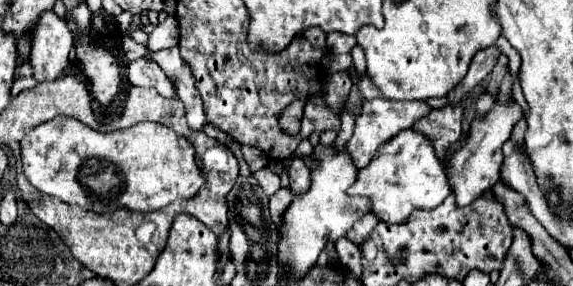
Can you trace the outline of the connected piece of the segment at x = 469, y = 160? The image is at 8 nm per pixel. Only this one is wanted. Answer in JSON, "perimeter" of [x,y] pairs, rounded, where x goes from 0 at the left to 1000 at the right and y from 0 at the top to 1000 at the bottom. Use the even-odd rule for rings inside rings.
{"perimeter":[[[892,360],[888,374],[864,367],[846,416],[829,416],[822,437],[822,472],[815,486],[815,507],[808,507],[787,556],[784,612],[784,654],[794,668],[798,710],[815,717],[825,696],[832,696],[843,668],[857,661],[871,633],[871,584],[878,570],[874,507],[892,479],[895,437],[913,409],[913,388],[902,360]]]}

